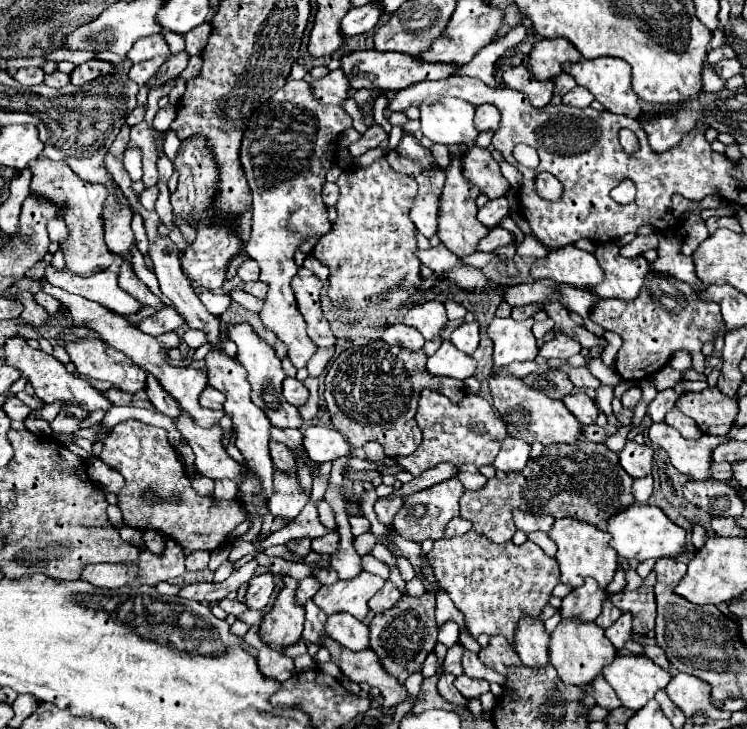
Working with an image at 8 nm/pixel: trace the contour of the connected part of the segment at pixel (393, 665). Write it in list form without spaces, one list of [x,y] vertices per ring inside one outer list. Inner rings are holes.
[[[423,593],[421,597],[403,595],[391,611],[383,611],[375,615],[369,623],[369,643],[375,655],[379,657],[379,663],[383,669],[393,675],[399,683],[403,683],[411,673],[421,671],[425,657],[429,655],[429,649],[425,643],[431,643],[431,651],[437,641],[437,623],[435,623],[435,595]]]

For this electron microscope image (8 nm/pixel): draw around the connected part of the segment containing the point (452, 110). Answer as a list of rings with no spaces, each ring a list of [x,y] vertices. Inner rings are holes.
[[[445,97],[437,105],[421,107],[421,133],[433,143],[473,147],[479,131],[475,131],[475,107],[463,99]]]

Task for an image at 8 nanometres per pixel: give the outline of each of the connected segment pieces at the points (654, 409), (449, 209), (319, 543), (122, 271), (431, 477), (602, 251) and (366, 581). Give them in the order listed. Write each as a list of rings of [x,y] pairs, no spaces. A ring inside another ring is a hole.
[[[665,389],[665,391],[659,391],[657,397],[649,403],[647,407],[647,415],[651,417],[653,423],[661,423],[665,419],[665,415],[673,409],[677,401],[677,395],[673,393],[673,389]]]
[[[457,147],[457,151],[453,153],[451,165],[445,169],[445,187],[441,193],[441,209],[439,209],[439,231],[437,235],[441,237],[441,243],[455,253],[457,257],[467,257],[477,253],[477,245],[479,241],[489,233],[487,227],[483,227],[483,223],[479,223],[477,219],[477,207],[475,207],[475,199],[479,195],[479,189],[473,187],[471,183],[467,183],[461,175],[461,163],[459,157],[467,147]]]
[[[327,533],[325,537],[319,537],[319,539],[313,539],[311,541],[311,549],[317,551],[317,553],[335,553],[339,547],[339,533]]]
[[[125,259],[119,267],[119,287],[123,287],[123,291],[129,291],[129,295],[135,295],[135,299],[139,299],[143,307],[155,307],[157,311],[165,307],[165,303],[157,295],[153,295],[145,283],[139,281],[139,277],[133,273],[133,267]]]
[[[441,463],[441,465],[437,465],[437,467],[429,469],[429,471],[425,471],[423,475],[415,477],[411,483],[401,485],[399,489],[395,489],[395,491],[393,491],[393,495],[399,495],[399,497],[413,495],[413,493],[423,491],[423,489],[427,489],[427,487],[433,487],[433,485],[437,485],[437,483],[445,481],[445,479],[451,479],[455,473],[457,473],[457,467],[455,467],[455,465]]]
[[[615,243],[597,245],[595,257],[605,271],[605,281],[599,283],[599,287],[589,287],[589,291],[603,299],[631,301],[639,297],[639,287],[643,287],[647,275],[651,273],[651,263],[645,257],[637,255],[625,259],[619,255]]]
[[[361,571],[353,579],[347,579],[347,581],[339,579],[333,585],[323,585],[315,593],[313,601],[319,603],[319,607],[327,615],[331,615],[335,611],[347,611],[363,621],[369,611],[369,605],[367,605],[369,599],[383,587],[383,583],[385,581],[381,577]]]

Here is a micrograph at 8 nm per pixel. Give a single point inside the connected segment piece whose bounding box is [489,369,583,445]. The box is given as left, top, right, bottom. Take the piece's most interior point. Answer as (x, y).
(529, 415)

